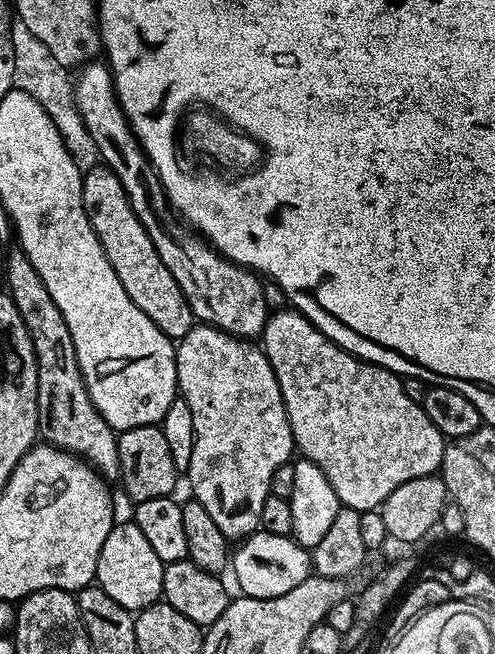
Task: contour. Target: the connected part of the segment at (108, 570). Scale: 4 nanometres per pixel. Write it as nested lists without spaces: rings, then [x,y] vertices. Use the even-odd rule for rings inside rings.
[[[134,522],[128,524],[113,523],[106,542],[102,542],[102,554],[98,554],[98,570],[95,583],[103,592],[110,594],[118,606],[133,614],[141,608],[157,603],[164,594],[164,566],[158,554],[146,542],[142,530]]]

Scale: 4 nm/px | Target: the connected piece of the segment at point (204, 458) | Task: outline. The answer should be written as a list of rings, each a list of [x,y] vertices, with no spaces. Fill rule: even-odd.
[[[197,323],[176,344],[176,386],[186,406],[190,406],[190,414],[194,414],[196,441],[186,473],[186,479],[192,483],[191,495],[206,506],[226,539],[239,542],[260,528],[262,502],[270,494],[271,478],[278,467],[294,456],[292,431],[278,378],[259,343]]]

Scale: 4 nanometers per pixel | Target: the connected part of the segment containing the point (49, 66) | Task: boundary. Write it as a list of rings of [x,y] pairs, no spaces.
[[[15,21],[12,26],[11,44],[14,46],[14,78],[13,87],[30,94],[42,103],[42,108],[50,114],[51,120],[62,134],[63,142],[70,150],[75,164],[82,172],[88,171],[99,165],[99,152],[91,138],[86,124],[78,112],[75,89],[69,69],[64,68],[50,53],[44,42],[39,41],[26,24]]]

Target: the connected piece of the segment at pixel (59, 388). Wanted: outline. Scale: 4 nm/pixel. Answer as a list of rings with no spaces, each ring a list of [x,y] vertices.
[[[12,246],[9,250],[8,269],[4,276],[8,279],[7,295],[11,296],[14,306],[18,306],[18,314],[22,314],[22,322],[26,322],[26,330],[34,342],[34,354],[38,362],[39,435],[55,448],[79,456],[101,476],[119,477],[117,433],[102,418],[102,414],[98,414],[94,402],[90,402],[90,394],[86,390],[78,358],[74,354],[74,338],[70,338],[70,326],[66,326],[62,310],[54,306],[54,298],[50,298],[46,286],[42,286],[38,270],[34,270],[30,258],[26,258],[19,246]]]

